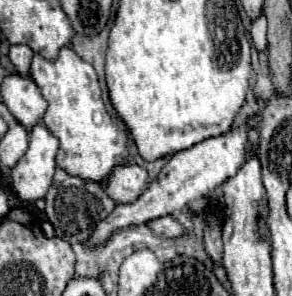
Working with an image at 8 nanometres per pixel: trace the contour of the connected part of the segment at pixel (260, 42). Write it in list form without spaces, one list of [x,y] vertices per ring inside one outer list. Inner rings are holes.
[[[259,16],[253,22],[253,28],[251,28],[251,38],[253,38],[253,44],[255,44],[257,52],[265,52],[267,50],[265,32],[267,32],[267,20],[265,20],[265,16]]]

